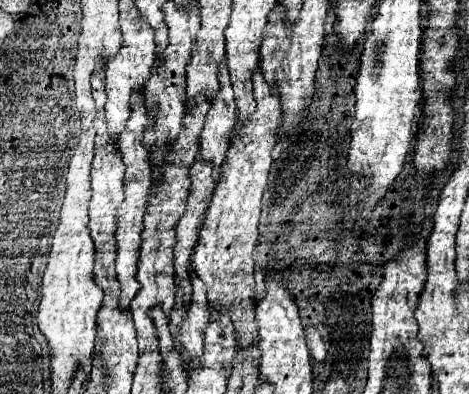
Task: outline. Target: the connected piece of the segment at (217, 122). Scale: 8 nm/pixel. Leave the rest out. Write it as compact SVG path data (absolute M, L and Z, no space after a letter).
M226 64L222 66L222 92L218 100L212 100L212 108L208 110L204 130L200 134L200 156L204 160L212 160L214 166L222 166L230 148L230 134L236 126L236 104L234 92L228 78Z

